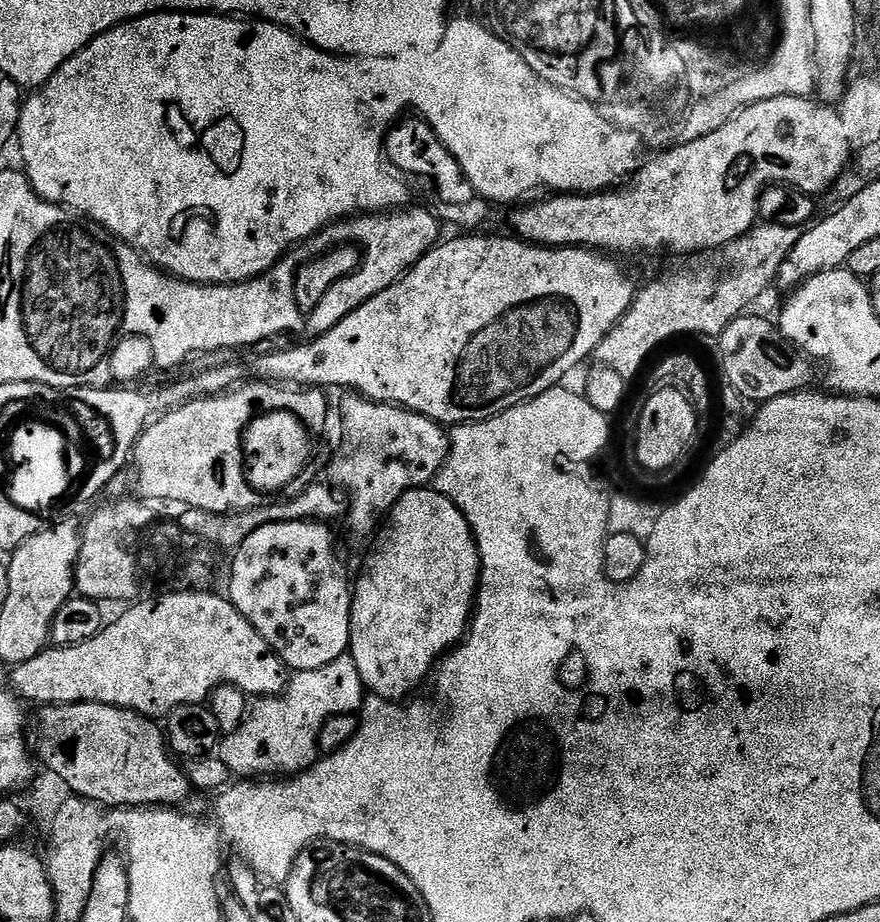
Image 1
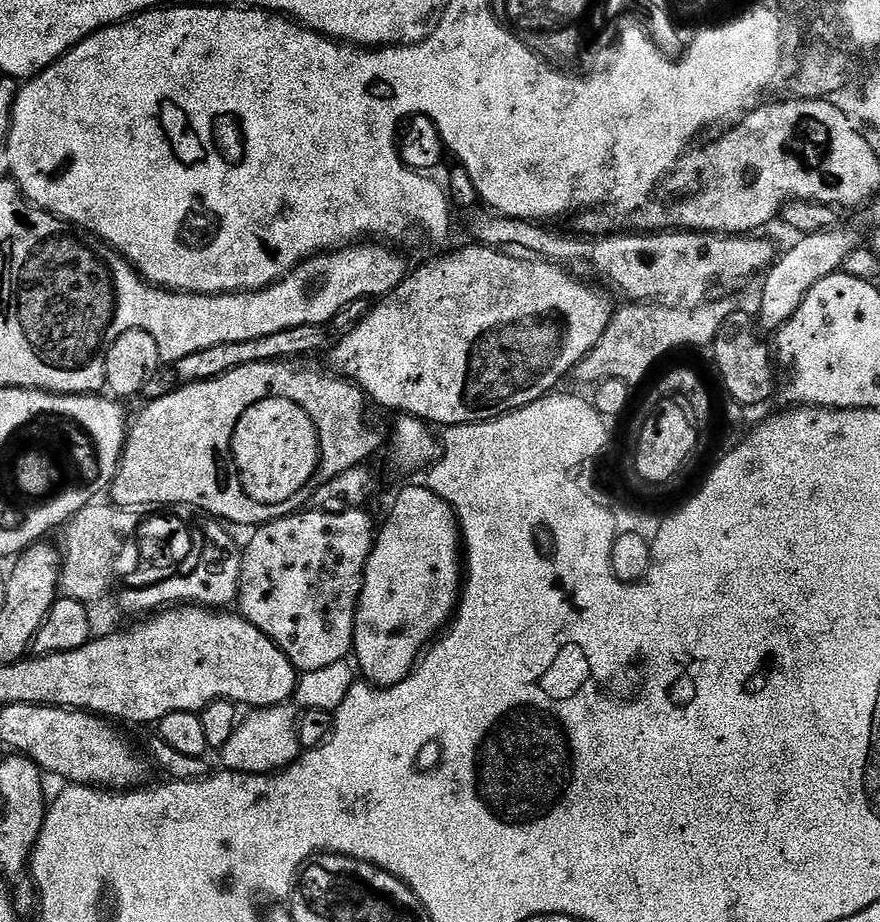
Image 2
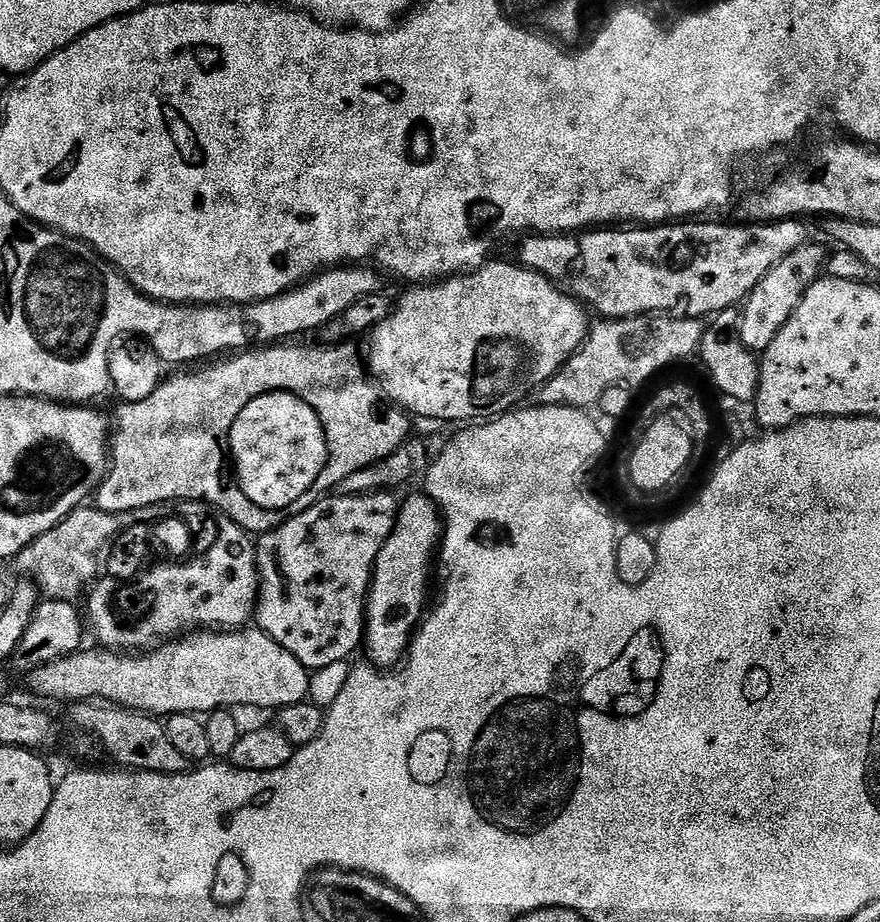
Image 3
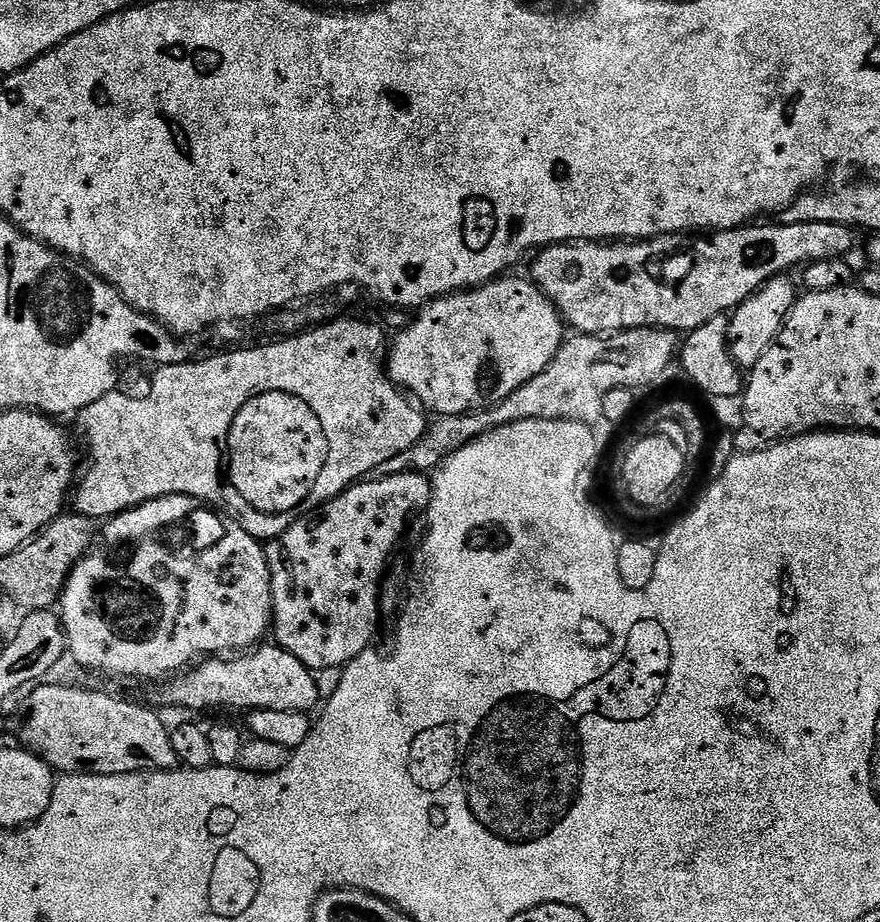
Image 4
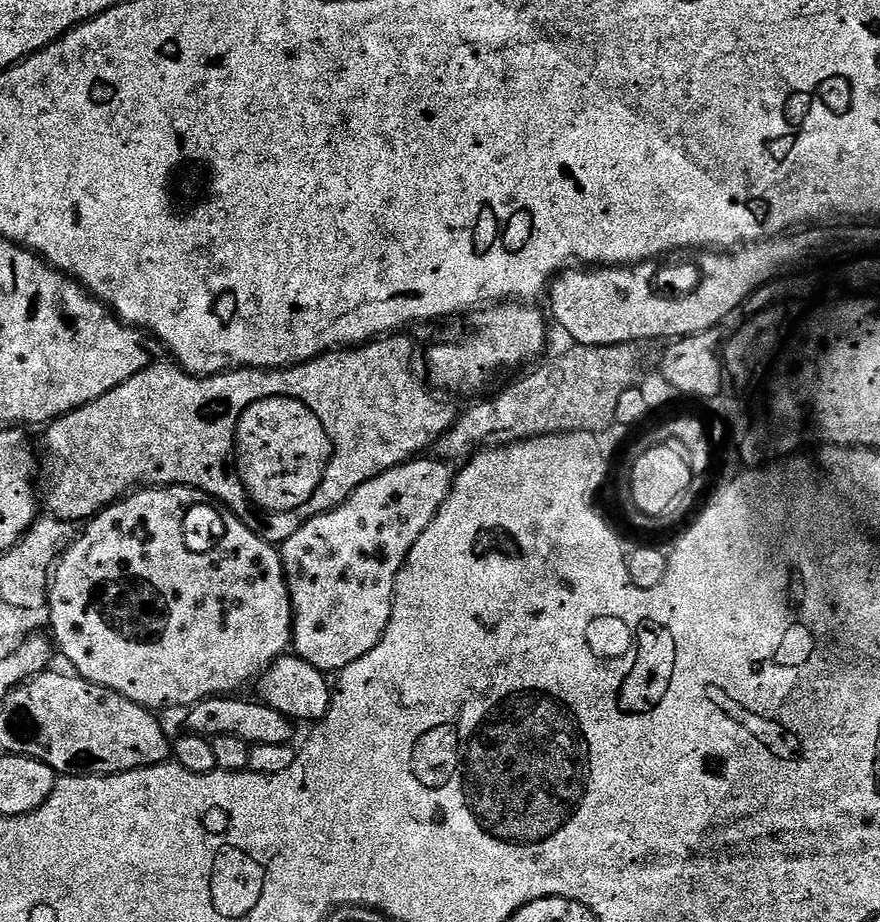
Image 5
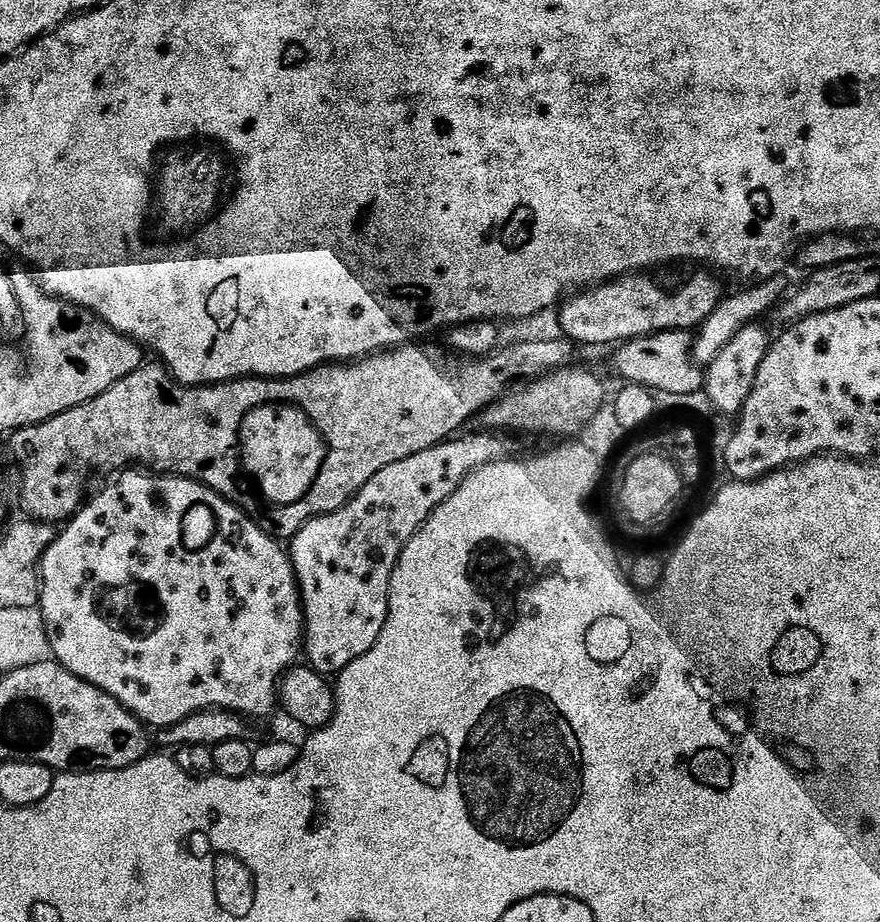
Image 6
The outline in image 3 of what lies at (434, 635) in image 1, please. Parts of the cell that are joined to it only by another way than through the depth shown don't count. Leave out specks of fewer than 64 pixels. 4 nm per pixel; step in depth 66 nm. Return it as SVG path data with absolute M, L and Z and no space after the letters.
M427 495L412 496L400 505L400 512L396 516L396 525L386 538L386 546L376 559L376 569L372 571L372 585L368 591L368 608L364 612L363 647L368 647L367 659L381 670L392 670L405 659L408 645L425 615L424 603L428 600L428 567L432 564L432 551L438 548L442 540L442 512Z

